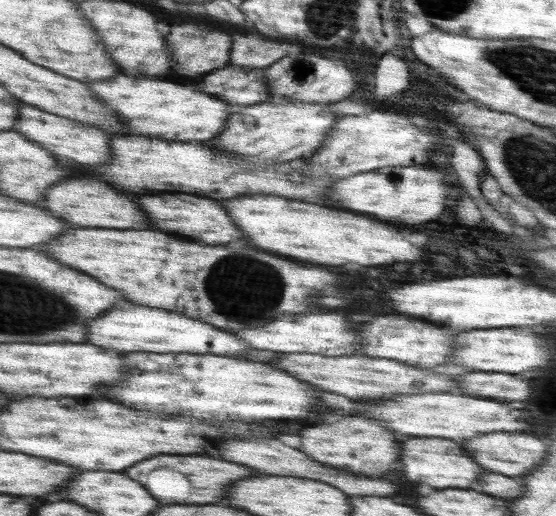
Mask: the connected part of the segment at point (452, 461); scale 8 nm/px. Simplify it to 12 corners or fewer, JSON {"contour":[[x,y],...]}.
{"contour":[[410,439],[402,473],[466,489],[486,473],[452,439]]}

